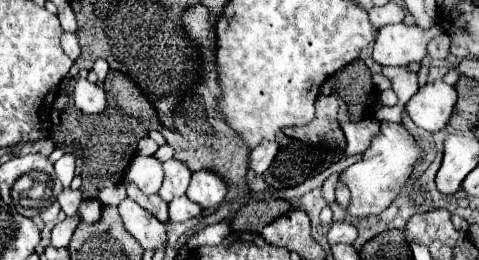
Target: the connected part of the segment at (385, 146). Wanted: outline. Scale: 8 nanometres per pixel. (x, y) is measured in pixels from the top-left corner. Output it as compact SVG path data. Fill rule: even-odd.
M380 122L380 132L372 138L368 150L362 154L362 160L358 160L340 174L340 180L348 186L352 194L350 206L346 208L350 216L366 218L386 210L400 192L400 188L404 186L404 182L408 180L408 176L412 174L412 168L418 158L420 146L412 138L412 134L404 128L404 124Z

